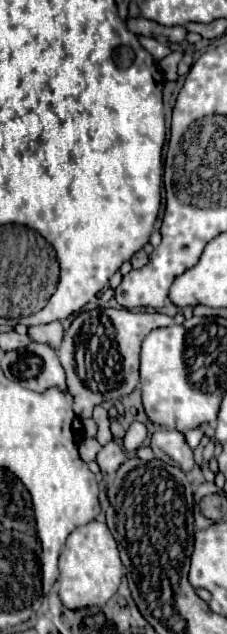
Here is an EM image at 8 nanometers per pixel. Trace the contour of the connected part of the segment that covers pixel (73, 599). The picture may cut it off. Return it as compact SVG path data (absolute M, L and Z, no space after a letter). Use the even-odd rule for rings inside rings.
M90 521L88 525L82 525L68 535L58 567L58 593L68 609L104 607L104 603L108 603L108 599L118 591L122 579L122 561L118 557L118 545L106 523L100 521Z

